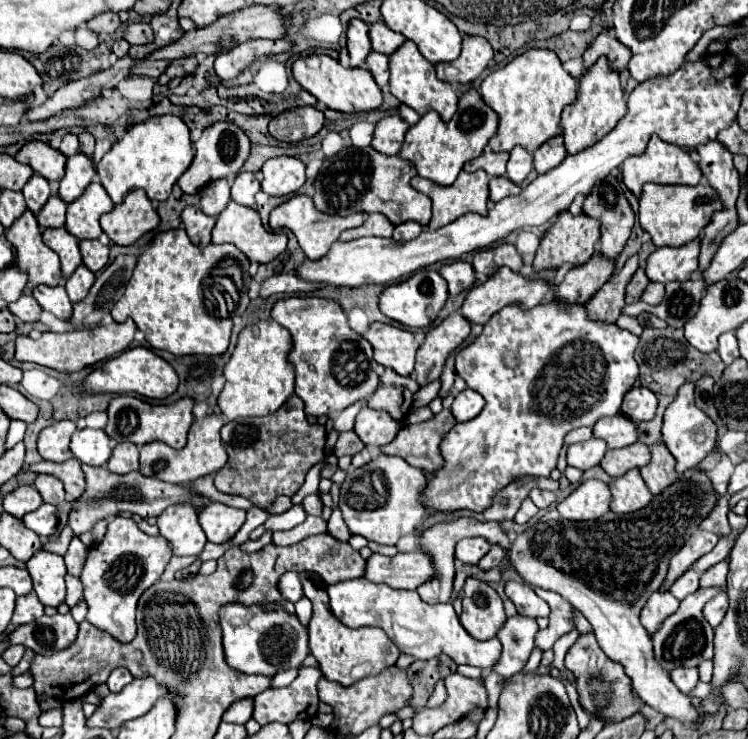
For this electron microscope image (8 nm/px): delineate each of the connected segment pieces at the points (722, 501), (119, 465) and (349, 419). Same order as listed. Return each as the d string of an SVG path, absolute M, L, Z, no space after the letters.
M717 498L717 504L715 508L707 514L707 518L699 524L699 528L703 530L709 530L709 532L715 532L719 536L723 536L725 532L731 532L731 526L727 522L727 512L729 512L729 502L727 498Z
M121 442L115 446L107 468L113 474L129 474L133 470L139 470L139 448L129 442Z
M359 402L359 404L353 404L349 408L345 408L343 412L339 412L335 418L333 418L333 426L337 432L347 432L353 428L353 420L357 416L357 412L363 408L365 402Z

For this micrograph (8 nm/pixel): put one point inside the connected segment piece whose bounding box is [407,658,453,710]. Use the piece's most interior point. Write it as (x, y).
(424, 675)

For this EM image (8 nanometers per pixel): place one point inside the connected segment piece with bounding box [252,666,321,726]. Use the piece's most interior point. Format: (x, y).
(284, 705)

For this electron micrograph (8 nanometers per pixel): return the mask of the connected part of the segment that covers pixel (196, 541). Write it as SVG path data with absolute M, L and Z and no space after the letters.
M175 504L157 518L159 536L171 544L173 556L199 556L207 538L197 524L197 512L191 504Z

